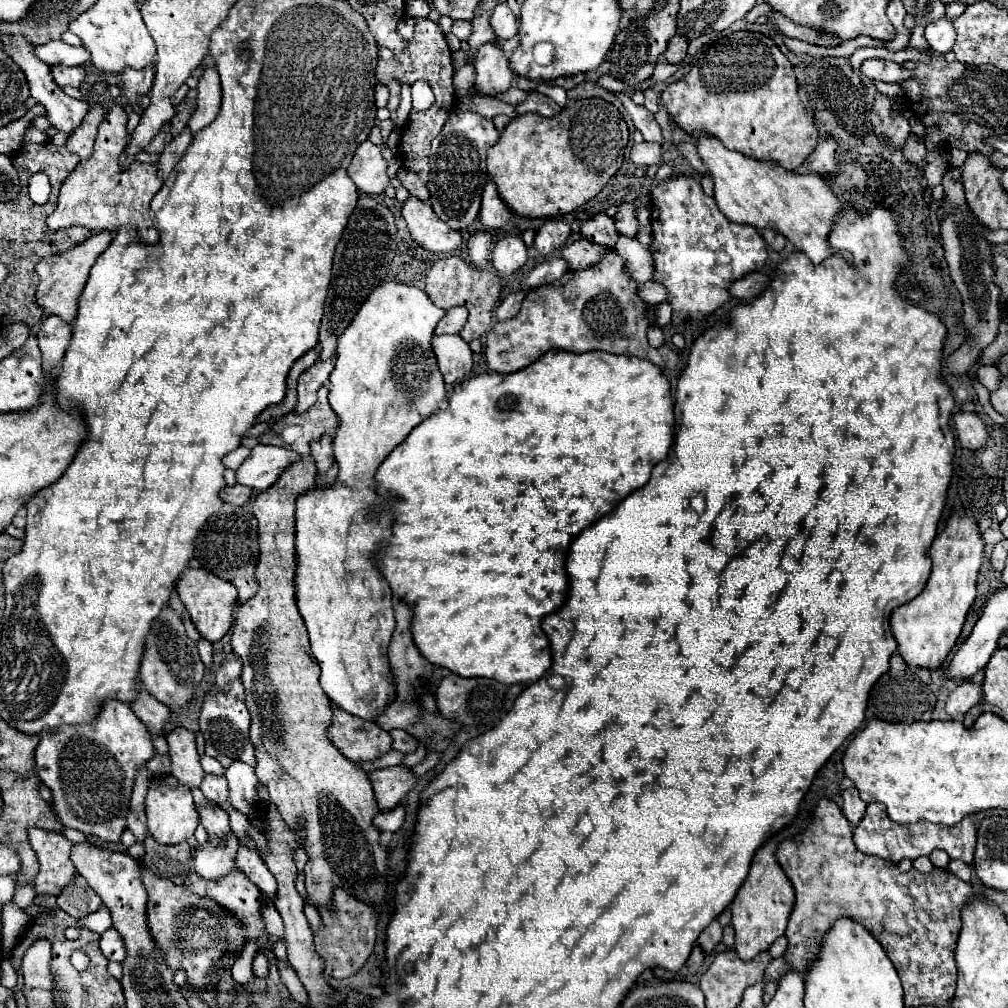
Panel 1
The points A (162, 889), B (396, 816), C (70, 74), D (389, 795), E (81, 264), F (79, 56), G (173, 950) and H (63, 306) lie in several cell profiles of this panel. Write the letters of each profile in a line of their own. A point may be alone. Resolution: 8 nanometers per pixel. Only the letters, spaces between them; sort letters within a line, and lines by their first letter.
A G
B
C
D
E H
F

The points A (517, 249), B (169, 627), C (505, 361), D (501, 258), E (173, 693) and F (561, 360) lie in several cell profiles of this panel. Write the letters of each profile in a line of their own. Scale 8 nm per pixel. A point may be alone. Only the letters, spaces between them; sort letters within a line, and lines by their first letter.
A D
B E
C
F

